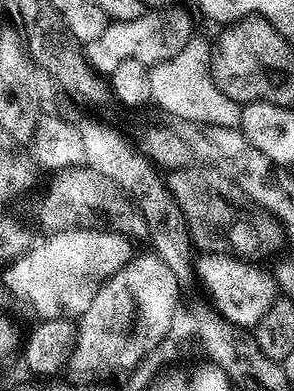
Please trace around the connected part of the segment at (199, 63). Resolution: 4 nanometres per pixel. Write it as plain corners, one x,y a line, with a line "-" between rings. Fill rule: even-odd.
192,37
185,48
167,61
156,63
150,71
150,88
154,105
187,122
205,124
204,127
237,128
242,123
243,109
240,103
229,100
216,86
211,76
212,45

